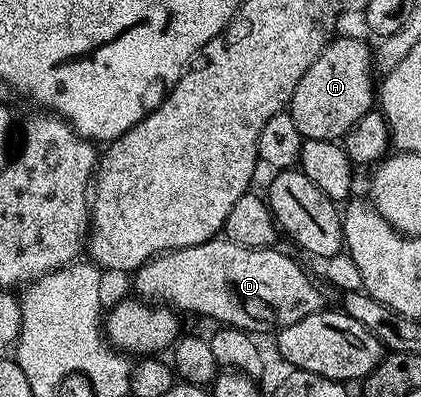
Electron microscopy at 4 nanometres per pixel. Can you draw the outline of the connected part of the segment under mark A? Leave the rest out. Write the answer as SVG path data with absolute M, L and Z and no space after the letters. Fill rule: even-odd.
M337 38L326 43L320 56L312 60L312 68L300 76L296 92L292 92L288 113L296 120L303 139L341 140L352 124L375 105L376 71L371 47L358 38Z

